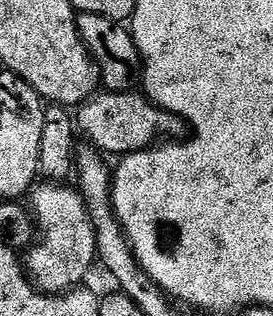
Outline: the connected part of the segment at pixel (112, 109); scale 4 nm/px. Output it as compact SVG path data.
M138 91L128 93L99 92L81 106L76 113L76 129L91 141L95 150L106 153L138 153L151 148L163 139L178 139L187 132L188 126L181 117L158 108L149 97Z

